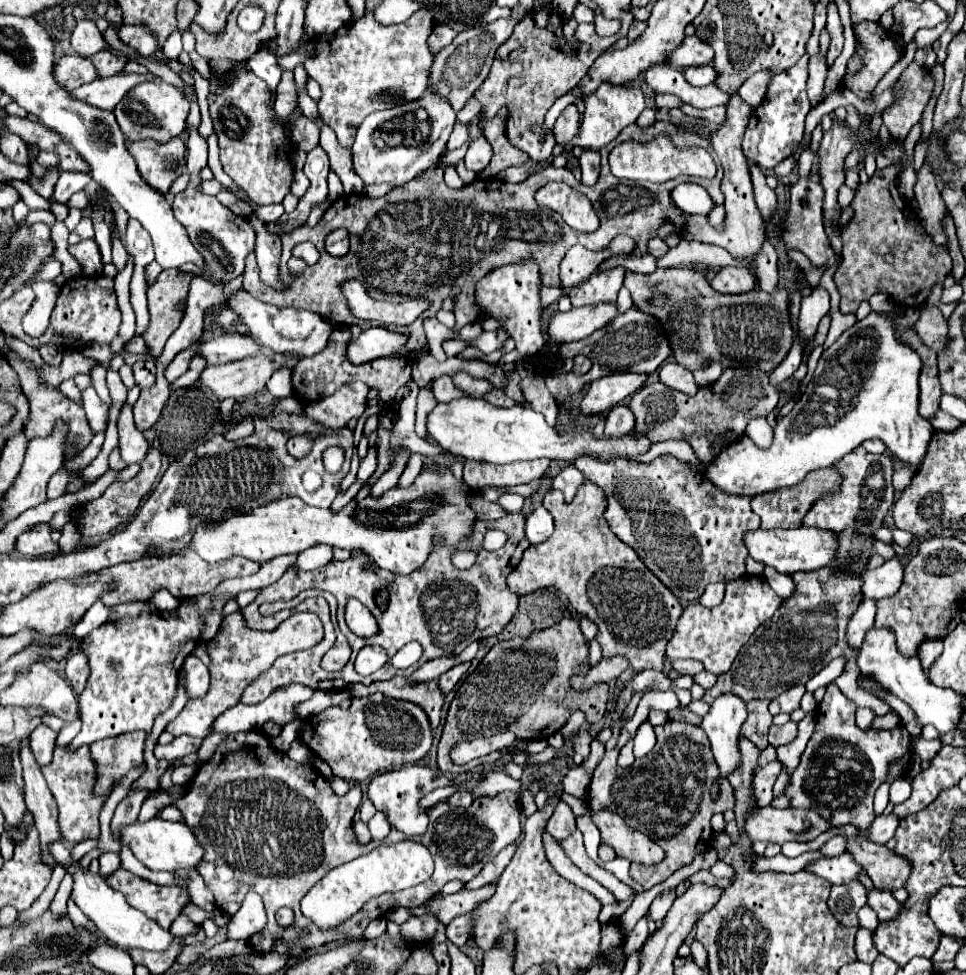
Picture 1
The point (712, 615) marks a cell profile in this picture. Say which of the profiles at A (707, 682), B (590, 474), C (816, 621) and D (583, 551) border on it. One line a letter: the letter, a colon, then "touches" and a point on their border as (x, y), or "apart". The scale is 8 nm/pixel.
A: touches (710, 671)
B: touches (737, 578)
C: touches (749, 639)
D: touches (673, 632)

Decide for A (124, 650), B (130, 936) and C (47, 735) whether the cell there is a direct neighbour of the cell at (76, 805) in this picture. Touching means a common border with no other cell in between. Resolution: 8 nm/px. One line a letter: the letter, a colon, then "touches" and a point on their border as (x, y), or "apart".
A: touches (74, 751)
B: touches (67, 841)
C: touches (51, 760)

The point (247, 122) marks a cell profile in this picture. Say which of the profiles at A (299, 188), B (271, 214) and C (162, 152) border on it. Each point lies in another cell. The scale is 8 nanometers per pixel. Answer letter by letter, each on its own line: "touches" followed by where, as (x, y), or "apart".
A: touches (292, 181)
B: touches (270, 204)
C: apart

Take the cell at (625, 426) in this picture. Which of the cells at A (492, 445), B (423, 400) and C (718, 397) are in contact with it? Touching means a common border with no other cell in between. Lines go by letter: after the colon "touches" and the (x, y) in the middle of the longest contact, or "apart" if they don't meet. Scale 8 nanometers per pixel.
A: touches (616, 438)
B: apart
C: touches (632, 414)

